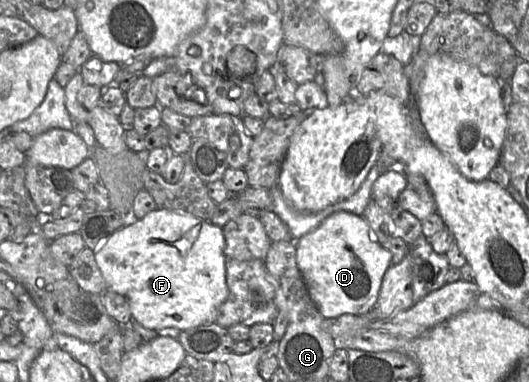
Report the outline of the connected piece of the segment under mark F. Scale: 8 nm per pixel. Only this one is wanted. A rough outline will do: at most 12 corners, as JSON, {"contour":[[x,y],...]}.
{"contour":[[156,209],[95,250],[156,331],[215,323],[221,227]]}

